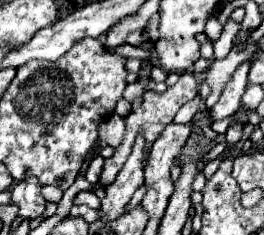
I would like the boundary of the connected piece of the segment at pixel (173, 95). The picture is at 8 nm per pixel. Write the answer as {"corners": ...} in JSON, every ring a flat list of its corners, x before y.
{"corners":[[185,72,185,74,179,78,179,82,173,84,173,86,169,86,163,94,155,94,153,90,145,92,145,94,143,94,143,104,141,104,137,110,131,110,131,114,125,118,127,130,125,130,123,142,117,146,117,152,115,152,109,160,105,160,105,168,103,168,103,174,101,174,101,184,107,186,107,184,111,184,111,180,115,180,119,168,123,168,127,156,131,154,131,148,133,148,133,142,135,142,137,132,145,132,145,136,147,136,147,152,149,152,149,148,151,148,151,144,155,142,155,138,159,138,159,134,163,132,163,128,173,122,173,116,177,114,177,110,179,110,185,102,193,100,195,96,197,96,197,80,195,80,195,76,193,76,191,72]]}

